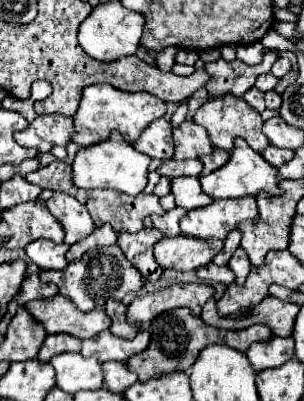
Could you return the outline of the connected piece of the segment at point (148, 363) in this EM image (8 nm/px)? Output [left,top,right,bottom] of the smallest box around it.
[128,308,272,382]

